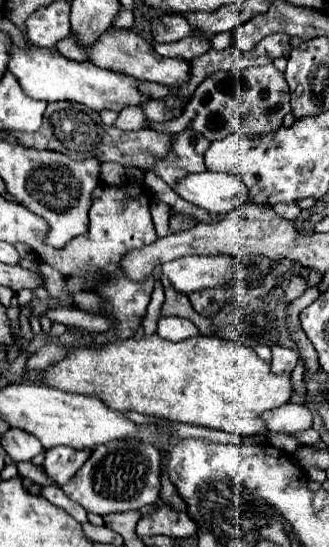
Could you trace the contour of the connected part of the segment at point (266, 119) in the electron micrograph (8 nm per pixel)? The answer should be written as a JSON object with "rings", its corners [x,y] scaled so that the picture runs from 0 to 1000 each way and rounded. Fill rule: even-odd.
{"rings":[[[836,119],[757,122],[726,133],[647,133],[593,163],[593,177],[556,196],[556,210],[502,225],[465,225],[447,218],[447,234],[495,243],[544,243],[587,236],[617,243],[635,258],[678,254],[702,243],[739,247],[793,247],[830,243],[860,229],[860,214],[884,203],[878,163],[860,133]]]}

